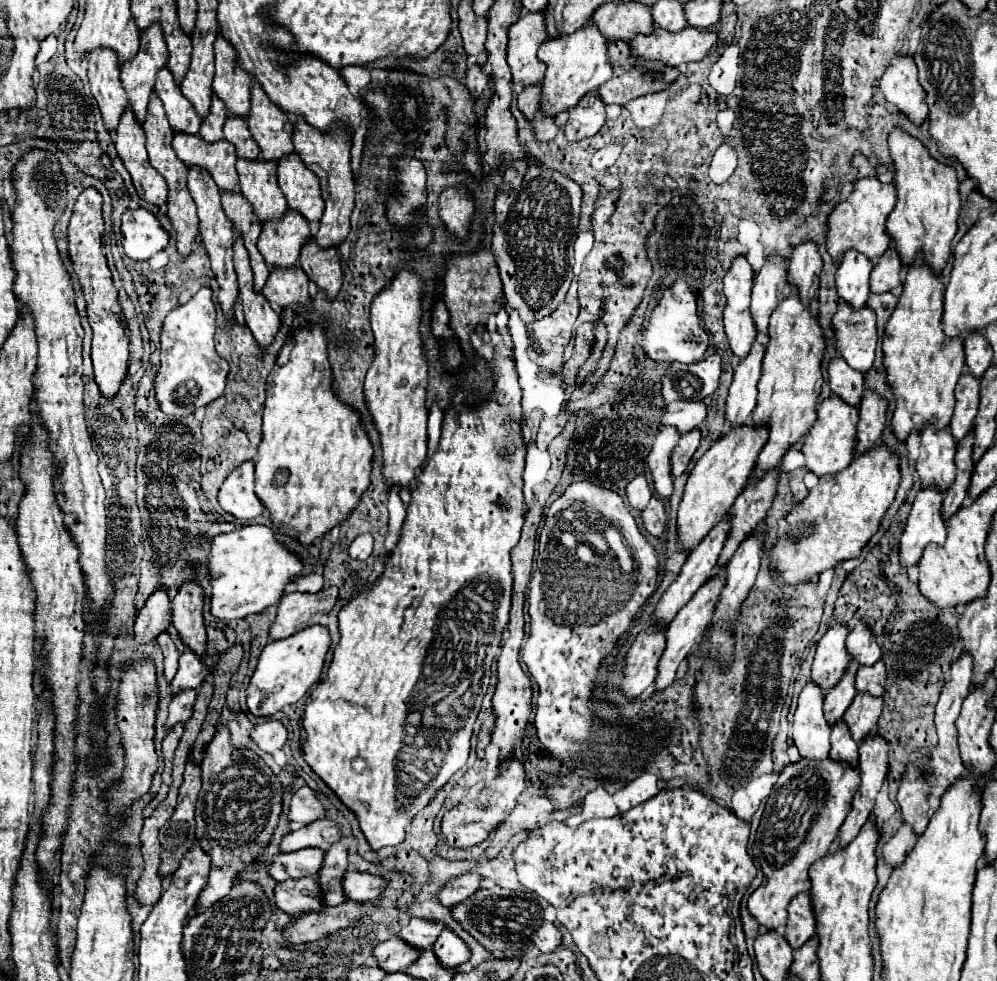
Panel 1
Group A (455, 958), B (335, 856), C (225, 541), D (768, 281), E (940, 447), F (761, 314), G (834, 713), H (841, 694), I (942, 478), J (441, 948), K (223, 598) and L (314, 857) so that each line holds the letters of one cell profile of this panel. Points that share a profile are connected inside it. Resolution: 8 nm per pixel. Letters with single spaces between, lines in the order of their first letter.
A J
B
C K
D F
E I
G H
L

